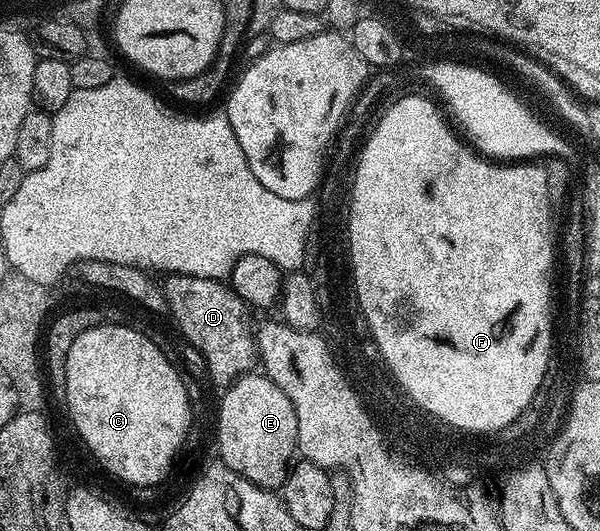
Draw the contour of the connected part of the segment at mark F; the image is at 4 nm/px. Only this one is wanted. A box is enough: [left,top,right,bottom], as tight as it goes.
[347,99,551,431]

